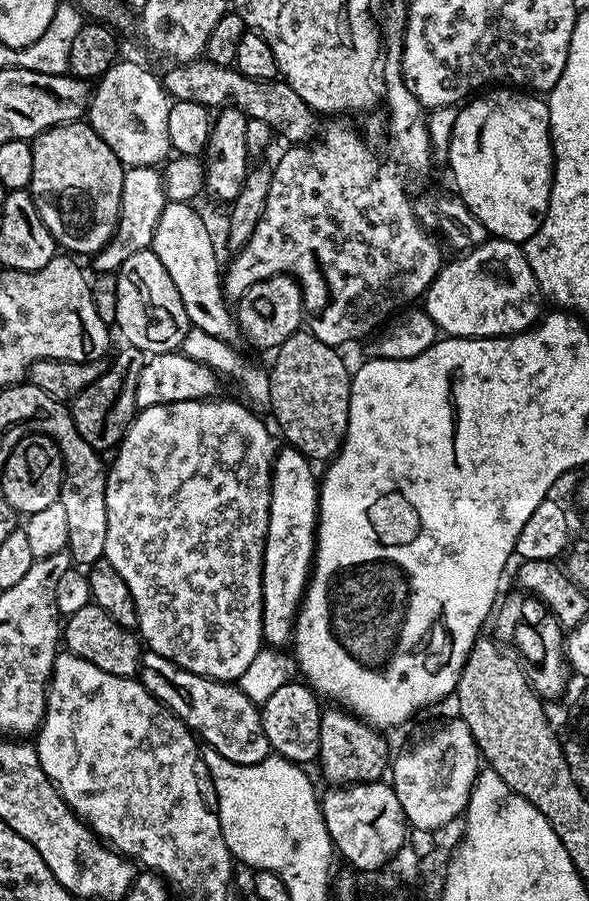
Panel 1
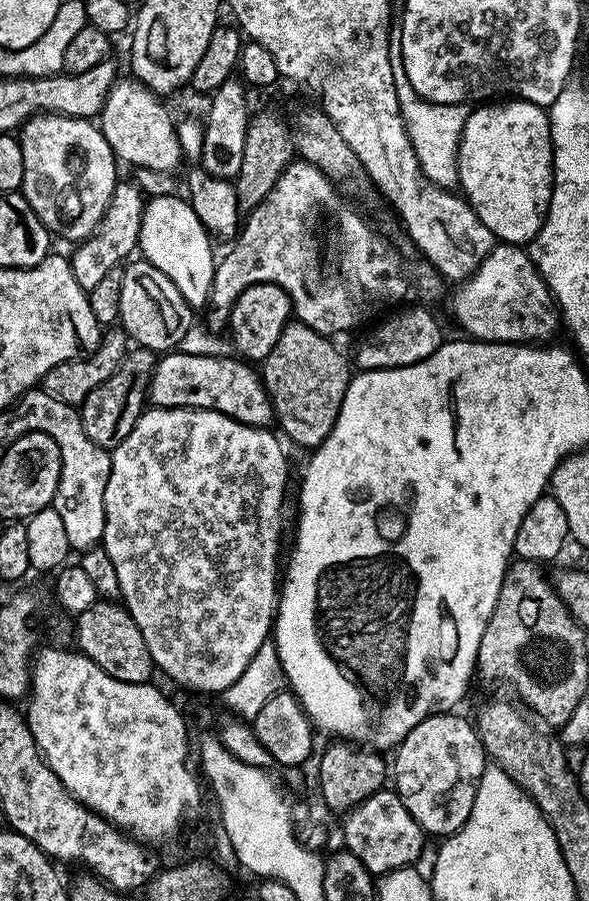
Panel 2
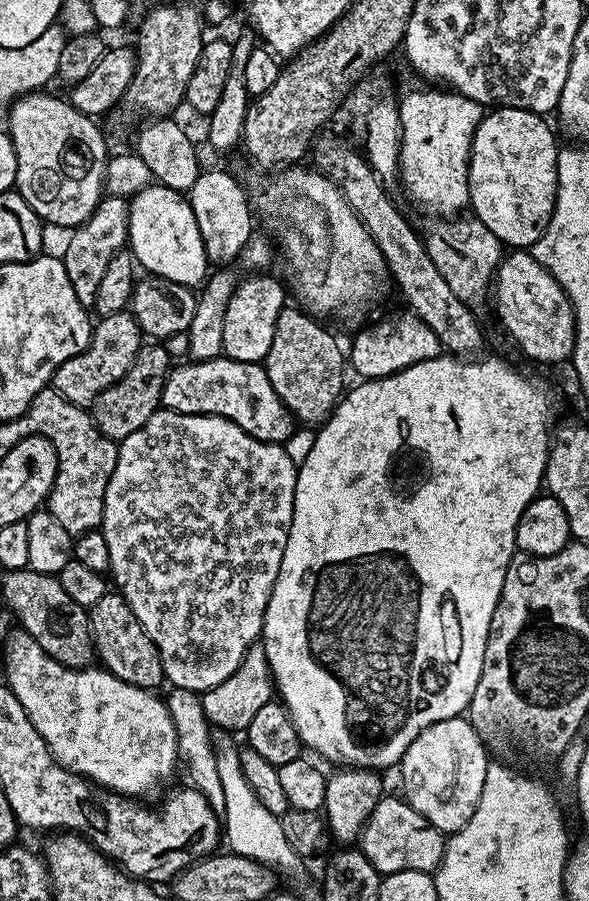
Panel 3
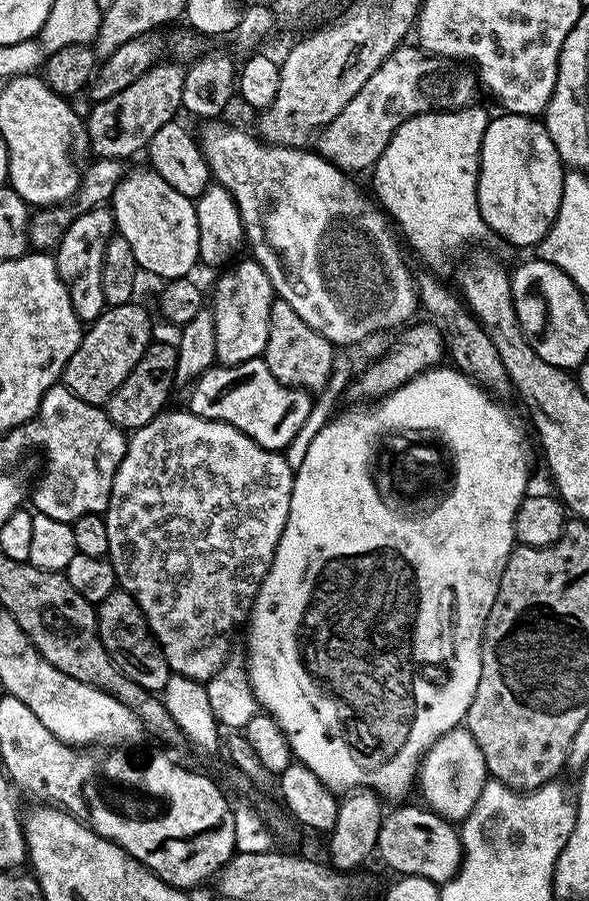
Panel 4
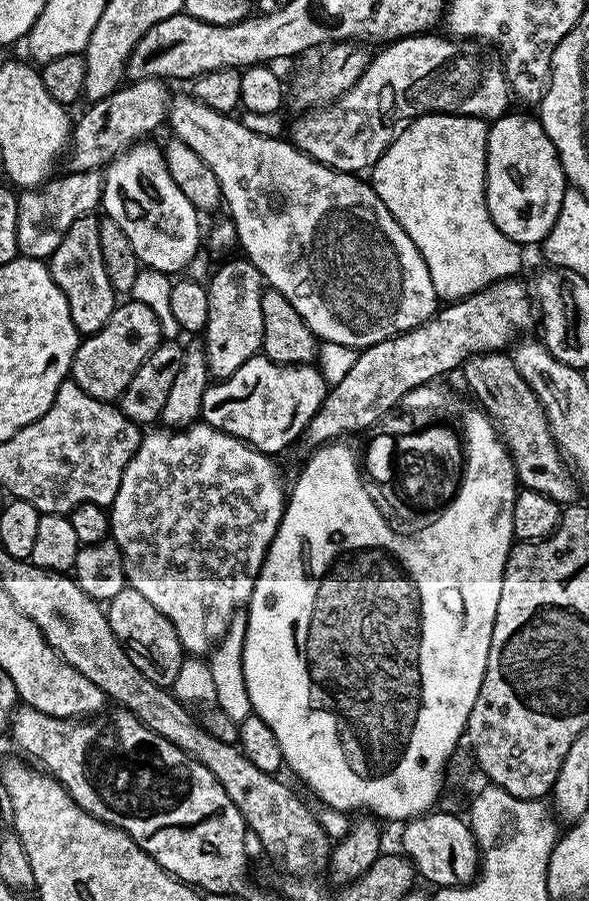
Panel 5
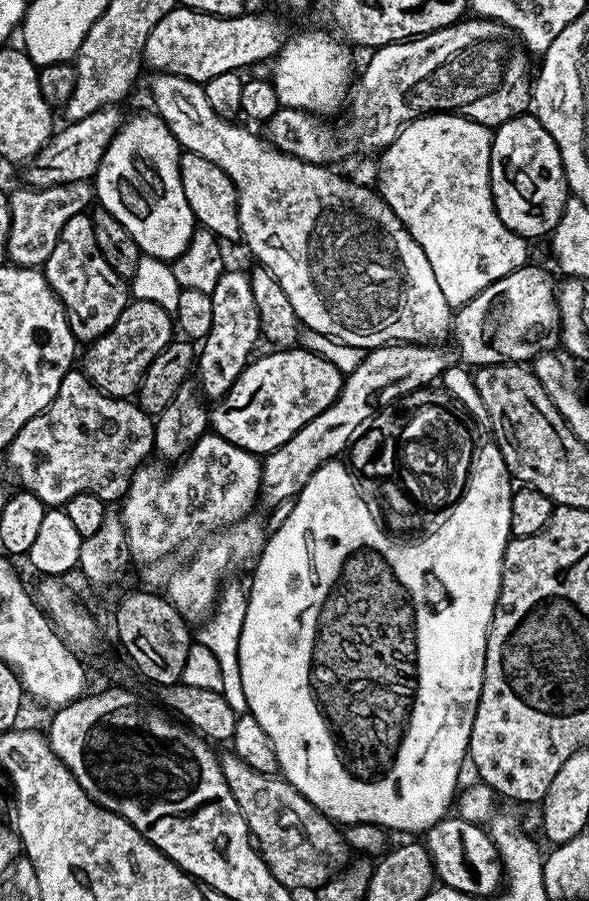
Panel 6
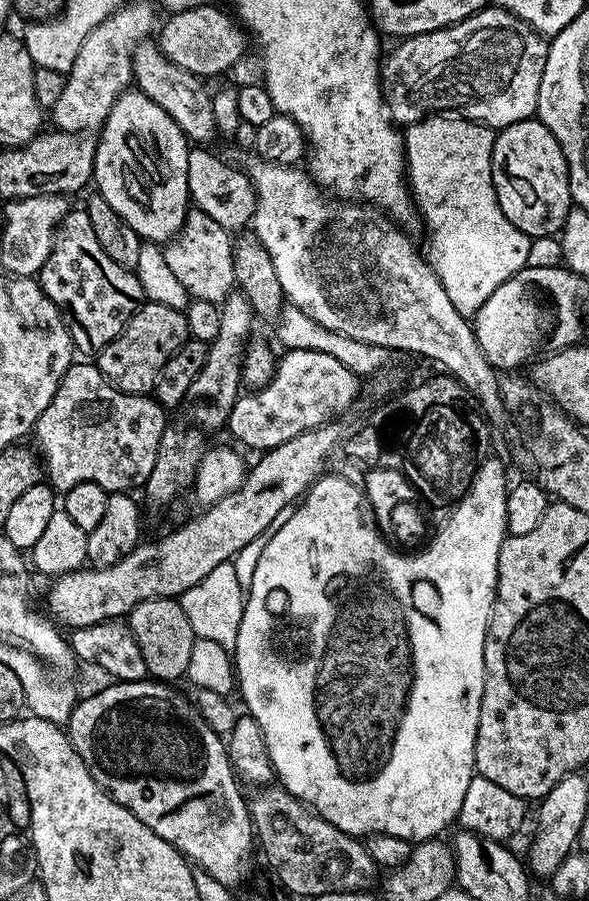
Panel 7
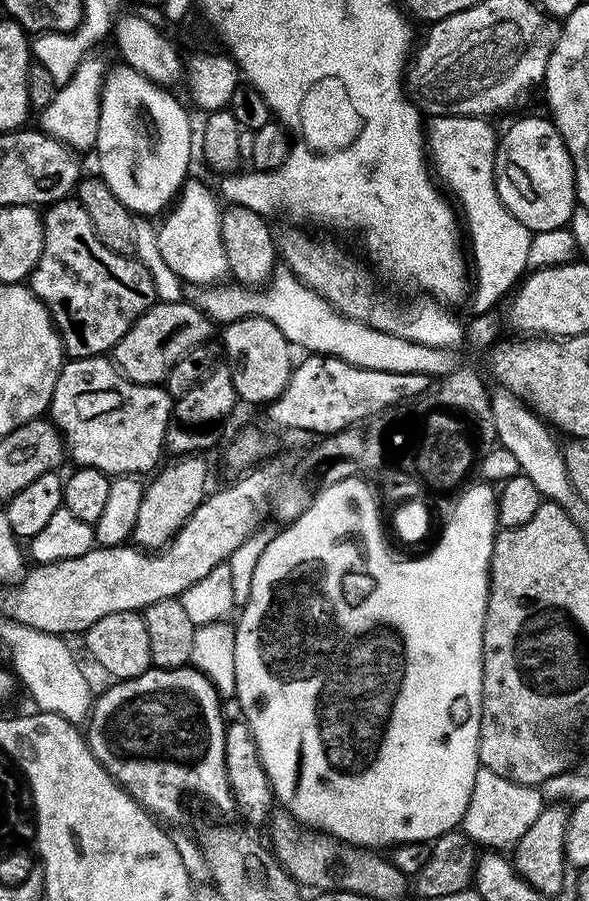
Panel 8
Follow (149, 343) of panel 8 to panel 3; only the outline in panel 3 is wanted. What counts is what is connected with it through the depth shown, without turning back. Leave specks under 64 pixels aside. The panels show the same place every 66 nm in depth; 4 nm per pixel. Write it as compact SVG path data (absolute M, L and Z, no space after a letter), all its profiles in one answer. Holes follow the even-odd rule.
M132 314L125 315L124 344L120 340L93 339L85 352L77 354L71 362L58 366L52 375L51 387L55 388L66 402L74 402L74 406L91 409L92 404L116 380L124 376L124 369L134 366L134 358L138 358L138 350L142 347L142 331L139 322Z

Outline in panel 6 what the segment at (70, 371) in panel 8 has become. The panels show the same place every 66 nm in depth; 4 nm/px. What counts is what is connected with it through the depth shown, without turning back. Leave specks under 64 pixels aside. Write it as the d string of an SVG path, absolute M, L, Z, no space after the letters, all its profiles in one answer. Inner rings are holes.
M73 370L67 372L62 378L62 386L58 386L58 394L54 394L54 398L50 402L50 406L46 406L44 412L39 412L34 418L30 418L30 422L26 422L26 426L22 426L22 430L18 430L16 437L10 441L6 449L8 455L8 468L16 475L16 480L23 491L34 494L46 506L63 506L70 498L74 498L74 494L94 494L98 498L102 498L105 502L119 501L128 492L128 487L132 481L132 476L145 463L144 460L148 455L153 455L154 445L156 442L156 425L153 417L144 412L139 403L133 402L128 398L118 396L108 396L104 392L98 391L92 383L84 377L83 371Z

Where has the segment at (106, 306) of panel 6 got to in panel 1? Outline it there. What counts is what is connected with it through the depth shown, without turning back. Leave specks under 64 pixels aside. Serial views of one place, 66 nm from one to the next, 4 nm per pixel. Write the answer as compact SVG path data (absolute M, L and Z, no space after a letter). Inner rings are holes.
M159 167L128 168L122 178L116 233L108 239L106 246L99 248L91 257L95 271L116 272L132 254L151 249L154 230L158 226L158 218L162 218L165 203L164 178Z

